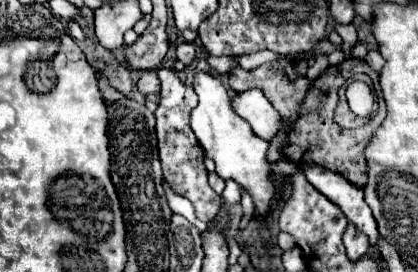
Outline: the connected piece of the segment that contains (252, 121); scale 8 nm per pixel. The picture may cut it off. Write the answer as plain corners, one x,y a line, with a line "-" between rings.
242,91
242,93
234,95
232,97
232,109
244,121
248,121
250,129
258,137
270,141
278,133
280,115
270,105
270,101
266,101
266,97
264,97
262,91

